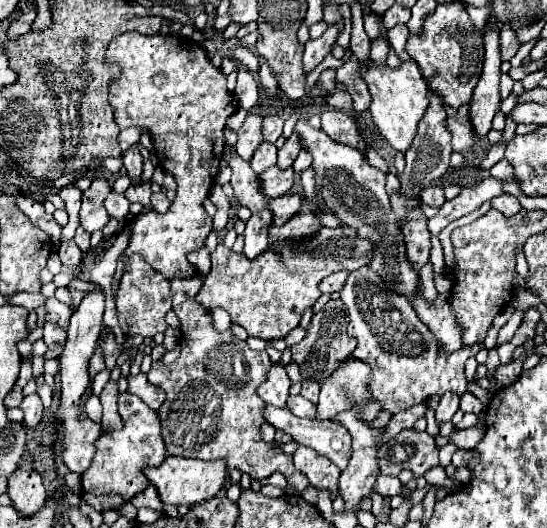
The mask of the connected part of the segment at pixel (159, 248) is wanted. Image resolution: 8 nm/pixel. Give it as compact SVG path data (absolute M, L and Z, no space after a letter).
M141 33L117 35L107 49L107 63L117 63L123 69L119 81L113 81L109 89L109 103L113 109L115 123L119 125L119 129L139 127L143 131L149 131L149 135L153 137L153 149L157 153L159 165L165 171L169 171L177 181L177 199L171 205L171 209L165 214L157 213L155 210L141 214L131 229L133 231L131 243L123 253L123 257L139 253L167 279L183 275L187 277L195 273L195 267L187 261L187 253L201 249L205 245L205 237L211 231L211 217L203 209L203 199L209 195L213 181L219 173L219 161L223 159L225 151L223 129L227 117L237 111L239 103L227 91L227 77L221 73L221 69L213 67L201 45L181 35L161 35L161 33L151 37Z

